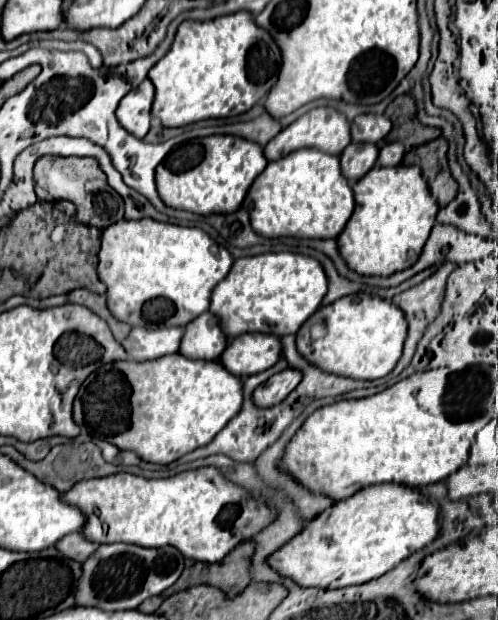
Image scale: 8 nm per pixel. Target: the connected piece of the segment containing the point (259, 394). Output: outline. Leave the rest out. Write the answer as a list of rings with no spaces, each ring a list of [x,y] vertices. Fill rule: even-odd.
[[[284,369],[276,375],[272,375],[266,383],[262,383],[258,389],[254,389],[252,393],[252,401],[256,407],[272,407],[280,401],[286,399],[286,395],[298,385],[298,379],[302,379],[302,375],[298,375],[298,371],[294,369]]]

